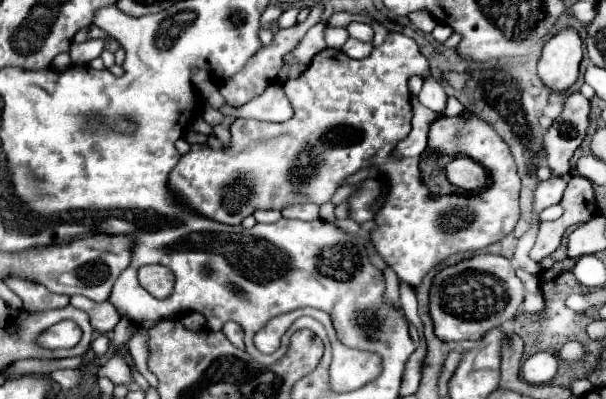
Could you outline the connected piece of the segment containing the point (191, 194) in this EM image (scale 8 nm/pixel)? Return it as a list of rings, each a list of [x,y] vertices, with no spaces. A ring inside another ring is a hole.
[[[388,33],[386,41],[380,47],[376,47],[366,59],[360,61],[350,59],[338,49],[324,49],[312,59],[308,69],[298,79],[284,83],[284,91],[290,99],[293,112],[296,111],[288,121],[272,123],[255,119],[236,119],[230,127],[230,149],[192,145],[192,149],[186,155],[182,155],[178,165],[170,171],[170,191],[182,203],[186,203],[188,209],[192,209],[198,215],[206,215],[206,219],[226,225],[240,225],[242,219],[252,215],[256,209],[284,209],[294,203],[328,203],[344,177],[360,169],[372,167],[380,173],[380,179],[384,177],[384,183],[388,185],[384,205],[374,215],[376,229],[370,231],[372,245],[384,257],[384,261],[396,271],[400,281],[416,287],[438,263],[442,263],[450,255],[462,251],[480,251],[490,243],[504,239],[514,229],[514,223],[518,223],[520,215],[520,177],[516,173],[516,163],[508,143],[476,113],[468,113],[466,117],[440,117],[430,125],[427,144],[429,153],[438,157],[464,155],[478,161],[484,169],[488,169],[490,185],[486,185],[476,195],[430,195],[428,187],[420,177],[420,157],[396,159],[392,155],[398,139],[404,139],[410,133],[412,107],[408,79],[412,75],[420,75],[422,79],[430,77],[430,65],[428,59],[420,53],[416,41],[402,33]]]

